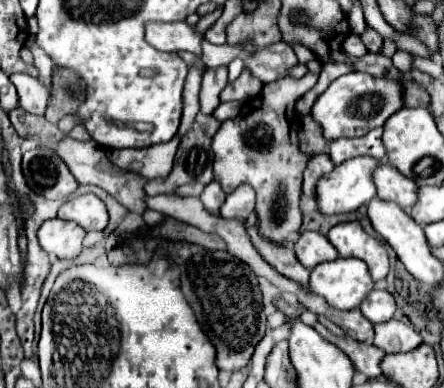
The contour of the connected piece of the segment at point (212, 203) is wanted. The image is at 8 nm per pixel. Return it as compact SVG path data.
M210 181L210 183L204 187L200 199L202 199L202 203L204 203L206 209L210 209L212 213L218 213L220 205L224 203L224 191L222 191L220 183L218 183L218 181Z

